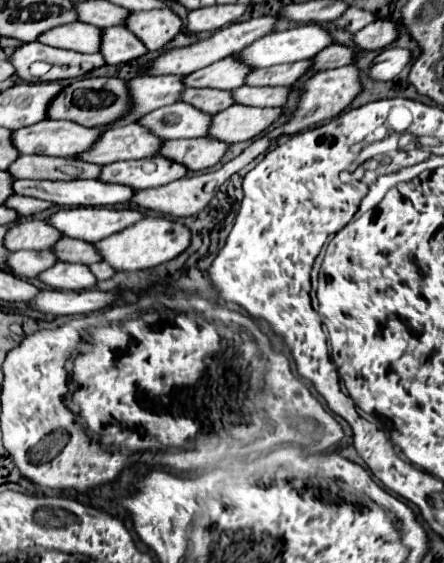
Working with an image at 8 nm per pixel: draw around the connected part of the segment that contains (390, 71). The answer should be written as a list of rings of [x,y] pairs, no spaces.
[[[384,49],[380,55],[374,57],[370,69],[366,71],[366,75],[372,81],[390,81],[394,79],[408,63],[412,61],[410,51],[408,49]]]

